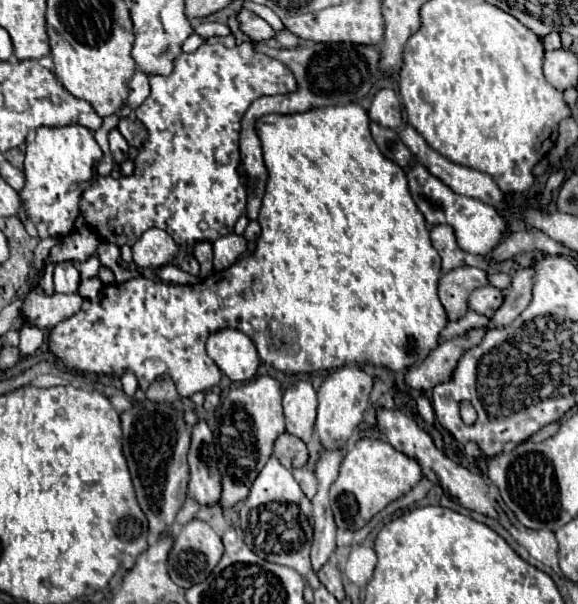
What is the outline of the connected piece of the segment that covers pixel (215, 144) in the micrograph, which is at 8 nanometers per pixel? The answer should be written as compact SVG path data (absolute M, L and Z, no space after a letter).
M244 41L232 49L224 47L222 43L204 43L196 53L182 53L176 63L174 63L174 73L170 77L162 77L162 75L152 75L150 77L150 95L148 99L142 103L142 107L136 109L136 117L138 121L144 123L144 127L148 129L148 139L142 143L138 157L134 159L134 173L128 177L120 177L120 179L112 179L112 177L98 177L90 189L86 189L80 197L80 213L86 219L88 227L94 229L106 243L112 243L116 247L122 245L134 245L134 241L138 241L138 237L146 231L152 229L154 225L158 225L158 229L166 229L166 233L170 233L174 237L176 243L198 243L198 241L210 241L214 243L218 237L224 237L228 233L234 231L234 225L238 221L238 217L246 211L246 177L240 175L238 165L240 165L240 151L238 151L238 139L240 139L240 121L242 115L246 113L246 109L250 107L250 103L258 97L264 95L288 95L292 91L296 91L296 79L292 75L292 71L280 63L278 59L272 59L268 55L262 55L254 49L254 45L250 41Z

